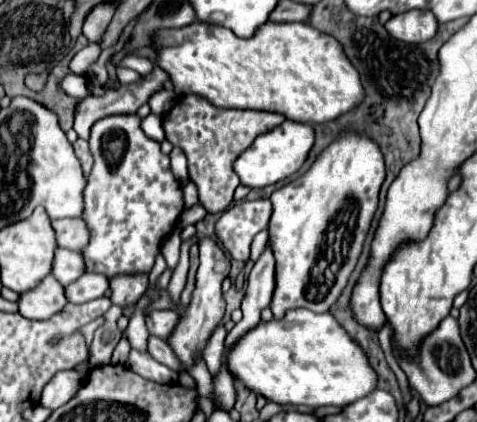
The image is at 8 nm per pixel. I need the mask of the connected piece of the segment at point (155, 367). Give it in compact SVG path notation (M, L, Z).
M136 349L130 351L128 363L126 363L134 373L152 379L156 383L176 383L178 381L178 373L172 373L172 369L164 367L162 363L158 363L156 359L152 359L148 353L140 353Z

